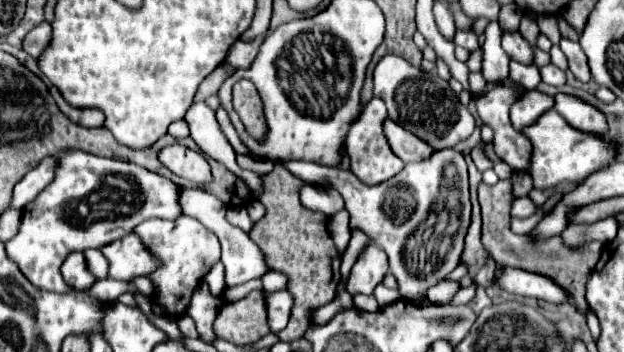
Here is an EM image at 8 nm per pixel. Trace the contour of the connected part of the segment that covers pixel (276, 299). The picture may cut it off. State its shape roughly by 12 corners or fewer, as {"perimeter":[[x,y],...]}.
{"perimeter":[[264,292],[268,326],[280,332],[288,324],[292,296]]}

